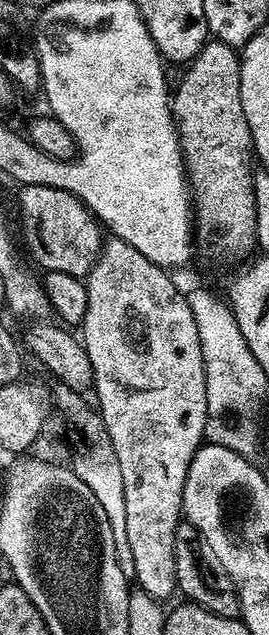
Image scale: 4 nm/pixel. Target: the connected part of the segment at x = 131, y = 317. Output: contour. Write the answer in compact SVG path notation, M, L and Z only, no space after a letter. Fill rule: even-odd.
M107 238L98 254L98 260L92 265L90 274L85 276L88 293L88 309L84 313L84 321L80 328L80 338L88 353L88 361L92 361L94 374L93 394L98 394L96 407L101 412L104 426L111 437L112 446L120 461L121 476L124 479L124 505L128 516L128 546L132 548L132 565L134 566L133 582L141 590L147 591L154 599L166 601L170 594L175 594L178 586L176 577L176 529L183 522L182 498L184 497L184 481L188 477L188 465L198 448L205 440L205 421L208 417L207 390L205 388L204 360L201 357L200 336L197 333L195 318L189 308L185 294L169 279L163 268L156 266L144 253L132 249L123 239Z

